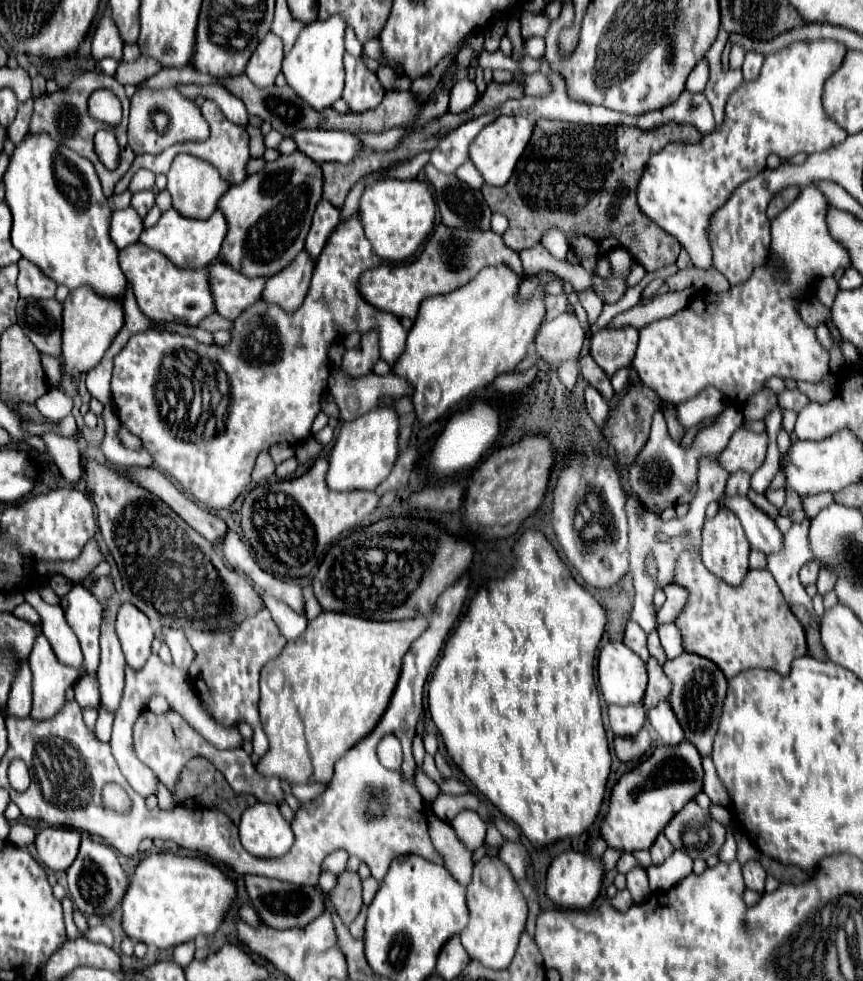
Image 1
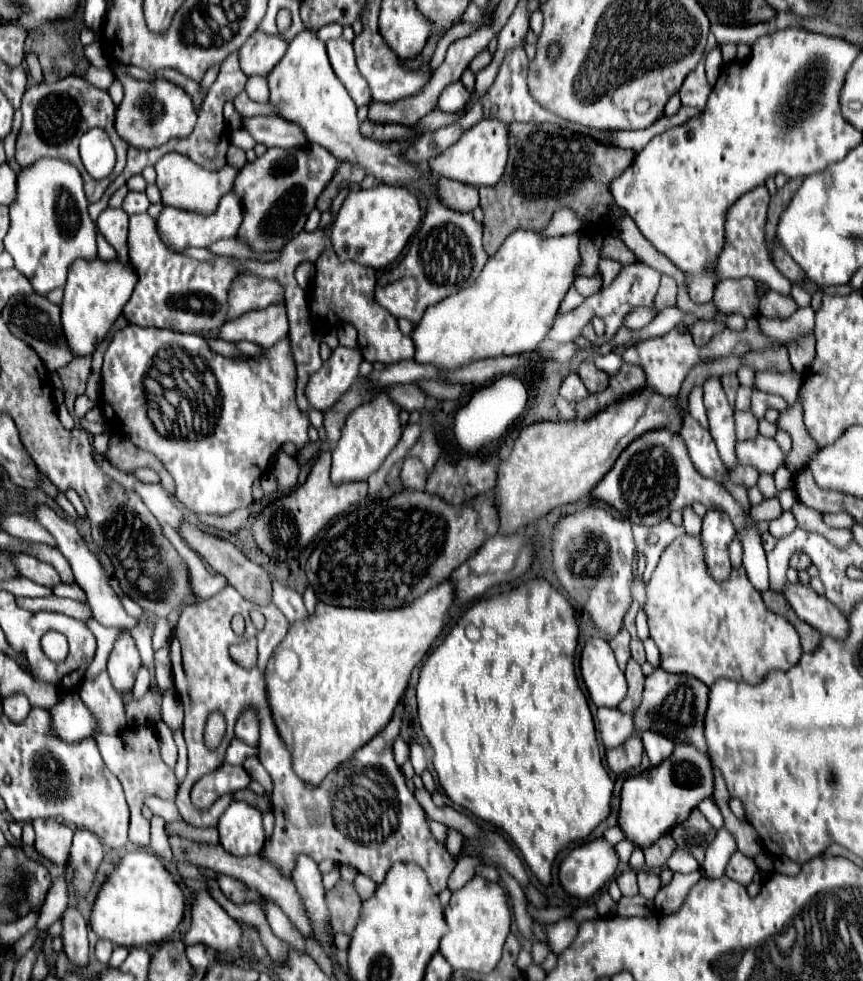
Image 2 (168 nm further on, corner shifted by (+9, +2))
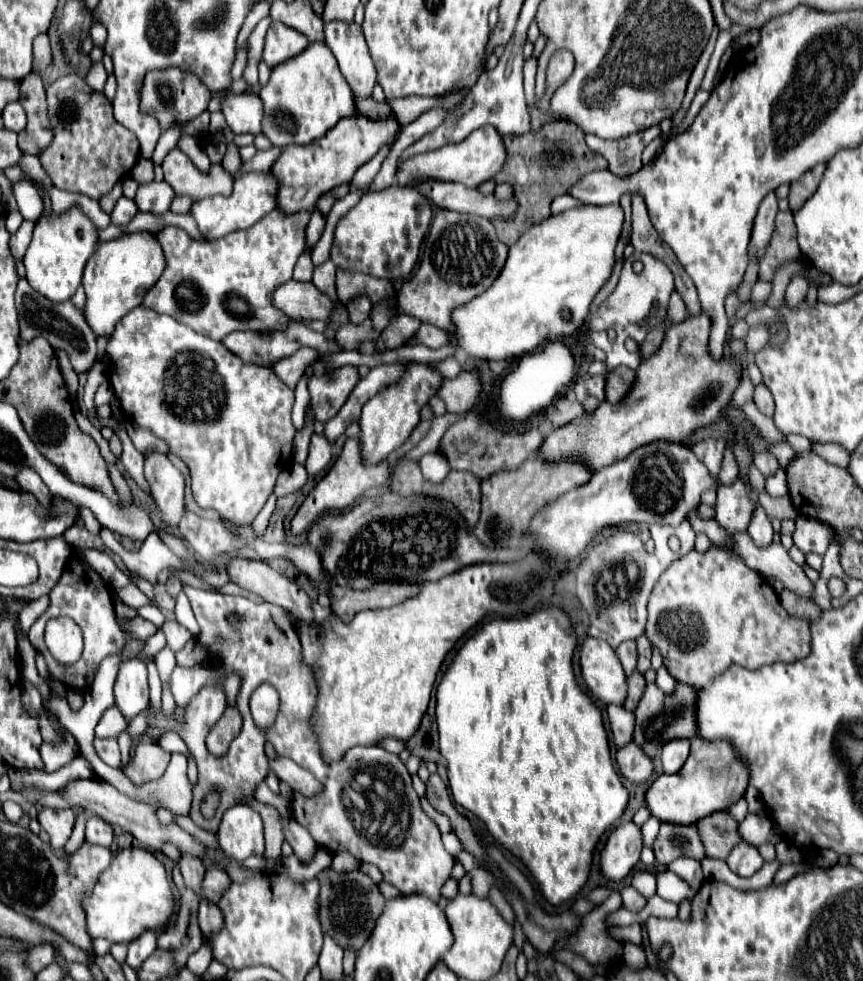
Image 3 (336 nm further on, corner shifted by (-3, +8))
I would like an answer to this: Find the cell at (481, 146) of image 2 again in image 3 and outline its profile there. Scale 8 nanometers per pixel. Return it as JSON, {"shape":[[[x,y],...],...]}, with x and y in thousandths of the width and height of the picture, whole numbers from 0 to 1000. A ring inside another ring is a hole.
{"shape":[[[560,128],[550,135],[546,135],[537,145],[530,147],[518,147],[509,153],[499,153],[492,157],[483,157],[481,161],[467,163],[462,167],[462,188],[465,190],[479,190],[488,186],[490,181],[504,181],[504,183],[516,183],[516,186],[534,186],[541,192],[553,192],[557,186],[569,183],[585,165],[585,149],[583,149],[583,139],[578,133],[571,128]]]}

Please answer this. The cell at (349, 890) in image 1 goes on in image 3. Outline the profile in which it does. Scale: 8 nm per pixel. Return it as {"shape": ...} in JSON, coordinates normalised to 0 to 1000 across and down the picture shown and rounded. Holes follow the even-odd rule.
{"shape":[[[379,885],[370,891],[370,897],[372,897],[370,940],[372,940],[374,950],[384,952],[395,966],[409,964],[411,968],[416,968],[421,960],[428,956],[437,934],[444,930],[446,915],[441,913],[437,901],[418,887],[390,891],[386,885]]]}

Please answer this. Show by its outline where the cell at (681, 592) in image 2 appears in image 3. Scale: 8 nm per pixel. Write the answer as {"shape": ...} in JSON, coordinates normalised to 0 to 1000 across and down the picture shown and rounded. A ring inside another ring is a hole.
{"shape":[[[824,555],[819,563],[808,563],[803,559],[768,583],[752,610],[747,646],[752,654],[766,663],[768,675],[773,677],[778,689],[784,695],[796,695],[805,701],[822,699],[849,677],[856,677],[866,683],[879,683],[882,679],[896,675],[930,673],[940,665],[937,634],[912,626],[900,610],[900,603],[884,593],[882,585],[866,581],[859,569],[847,569],[842,561],[829,555]]]}

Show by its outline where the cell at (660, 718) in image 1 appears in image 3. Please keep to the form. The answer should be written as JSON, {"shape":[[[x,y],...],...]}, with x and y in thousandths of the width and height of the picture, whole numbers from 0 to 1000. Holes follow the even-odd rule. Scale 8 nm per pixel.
{"shape":[[[778,754],[773,760],[766,760],[766,777],[771,789],[782,789],[789,785],[791,777],[798,771],[798,754]]]}

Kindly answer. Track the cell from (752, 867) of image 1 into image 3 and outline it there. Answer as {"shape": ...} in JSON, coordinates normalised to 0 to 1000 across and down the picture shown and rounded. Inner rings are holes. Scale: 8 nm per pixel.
{"shape":[[[856,858],[856,862],[847,866],[842,875],[842,883],[856,893],[873,893],[884,883],[884,875],[875,862]]]}

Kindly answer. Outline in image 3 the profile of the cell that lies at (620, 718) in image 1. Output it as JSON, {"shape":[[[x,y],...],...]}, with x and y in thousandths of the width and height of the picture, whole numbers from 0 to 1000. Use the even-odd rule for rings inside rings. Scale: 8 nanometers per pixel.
{"shape":[[[706,718],[703,728],[706,728],[706,738],[708,738],[708,746],[710,746],[713,760],[720,762],[727,756],[731,756],[733,754],[731,748],[736,744],[736,728],[729,726],[727,722],[713,720],[713,718]]]}

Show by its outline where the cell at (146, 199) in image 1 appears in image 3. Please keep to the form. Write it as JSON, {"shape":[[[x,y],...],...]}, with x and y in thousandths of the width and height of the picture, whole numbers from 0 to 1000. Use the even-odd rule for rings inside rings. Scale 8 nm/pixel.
{"shape":[[[173,186],[163,188],[156,200],[156,208],[163,216],[177,216],[177,218],[189,218],[194,216],[198,204],[203,202],[203,196],[194,186]]]}

